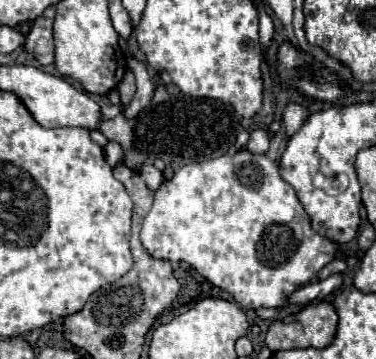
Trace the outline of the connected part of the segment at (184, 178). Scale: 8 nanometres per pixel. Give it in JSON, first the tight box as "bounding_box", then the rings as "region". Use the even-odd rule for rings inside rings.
{"bounding_box":[140,150,338,310],"region":[[[248,150],[182,166],[174,178],[162,184],[154,194],[154,206],[144,218],[140,240],[152,258],[188,262],[206,280],[230,292],[234,300],[248,310],[282,306],[284,296],[312,282],[316,274],[336,258],[338,248],[328,238],[314,234],[310,216],[296,198],[294,188],[280,178],[278,166],[268,156],[250,154]]]}

